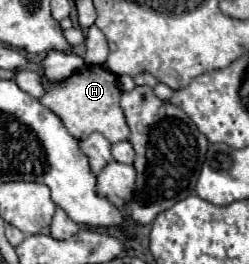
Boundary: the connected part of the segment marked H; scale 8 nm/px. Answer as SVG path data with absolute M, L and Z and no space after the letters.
M83 65L63 81L49 81L43 69L39 69L37 73L45 87L45 93L39 101L63 121L69 135L73 135L77 141L89 137L93 131L101 133L109 143L119 143L129 139L129 127L119 107L121 89L119 89L119 77L115 73L107 71L101 65Z

